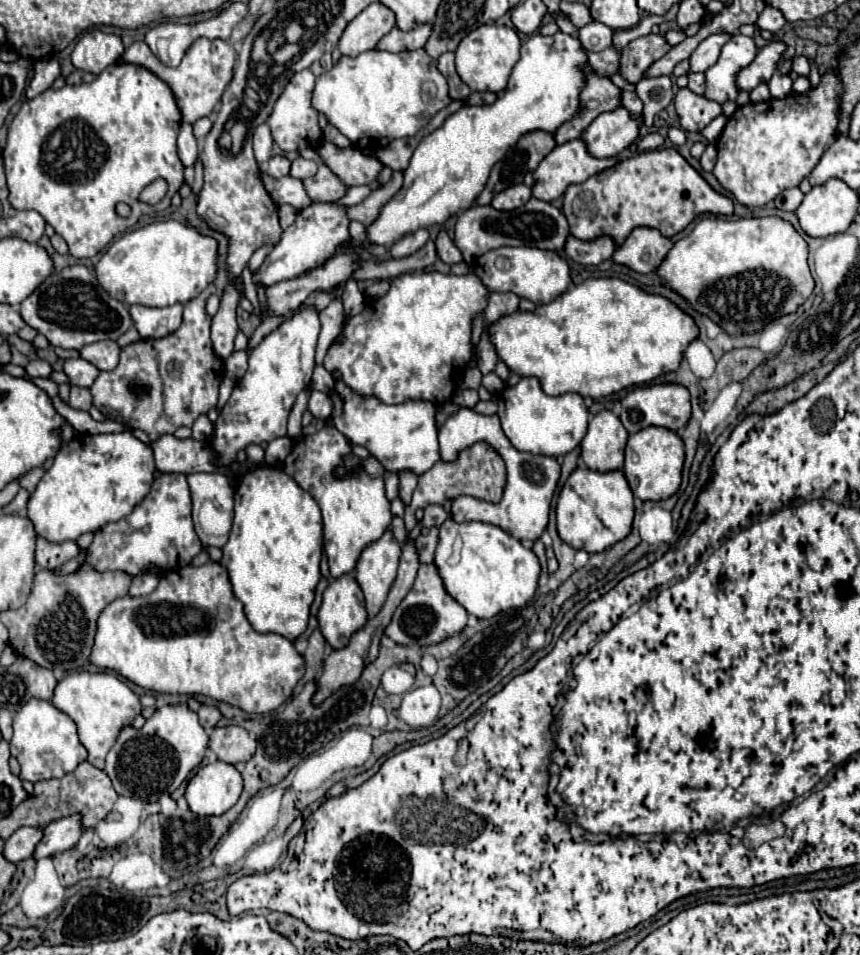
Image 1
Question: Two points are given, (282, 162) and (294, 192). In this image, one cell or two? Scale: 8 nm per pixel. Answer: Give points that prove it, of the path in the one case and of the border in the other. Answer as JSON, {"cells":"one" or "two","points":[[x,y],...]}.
{"cells":"two","points":[[264,171],[274,179],[281,179],[282,177],[285,177],[286,175],[290,174]]}

